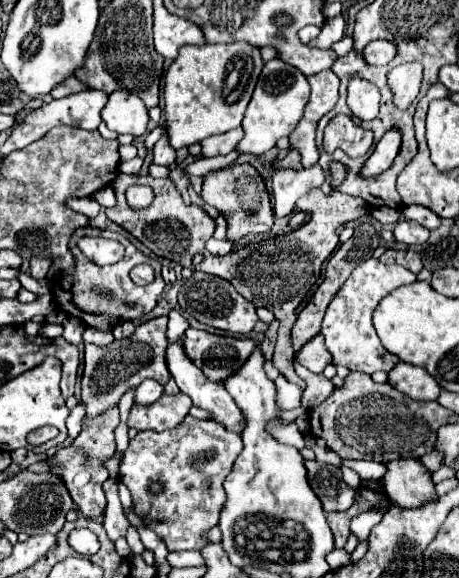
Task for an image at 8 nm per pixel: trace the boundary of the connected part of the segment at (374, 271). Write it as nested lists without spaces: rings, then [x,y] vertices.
[[[370,258],[370,260],[362,262],[360,266],[356,266],[356,270],[350,274],[350,278],[342,284],[342,288],[332,298],[332,302],[326,310],[326,316],[324,316],[324,324],[322,324],[322,334],[326,338],[326,348],[332,354],[334,366],[346,366],[348,370],[372,374],[376,370],[390,372],[398,364],[398,356],[390,354],[382,346],[382,342],[376,334],[374,324],[372,324],[372,312],[378,306],[378,302],[384,296],[388,296],[394,288],[412,284],[414,280],[416,280],[416,276],[412,272],[408,272],[406,268],[386,266],[376,258]]]

